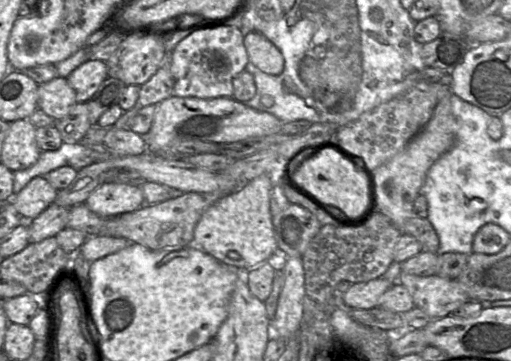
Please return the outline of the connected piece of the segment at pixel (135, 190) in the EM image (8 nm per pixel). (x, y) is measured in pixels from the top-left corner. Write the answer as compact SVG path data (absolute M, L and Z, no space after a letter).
M104 182L89 195L85 204L96 214L111 218L133 212L146 202L140 186Z

